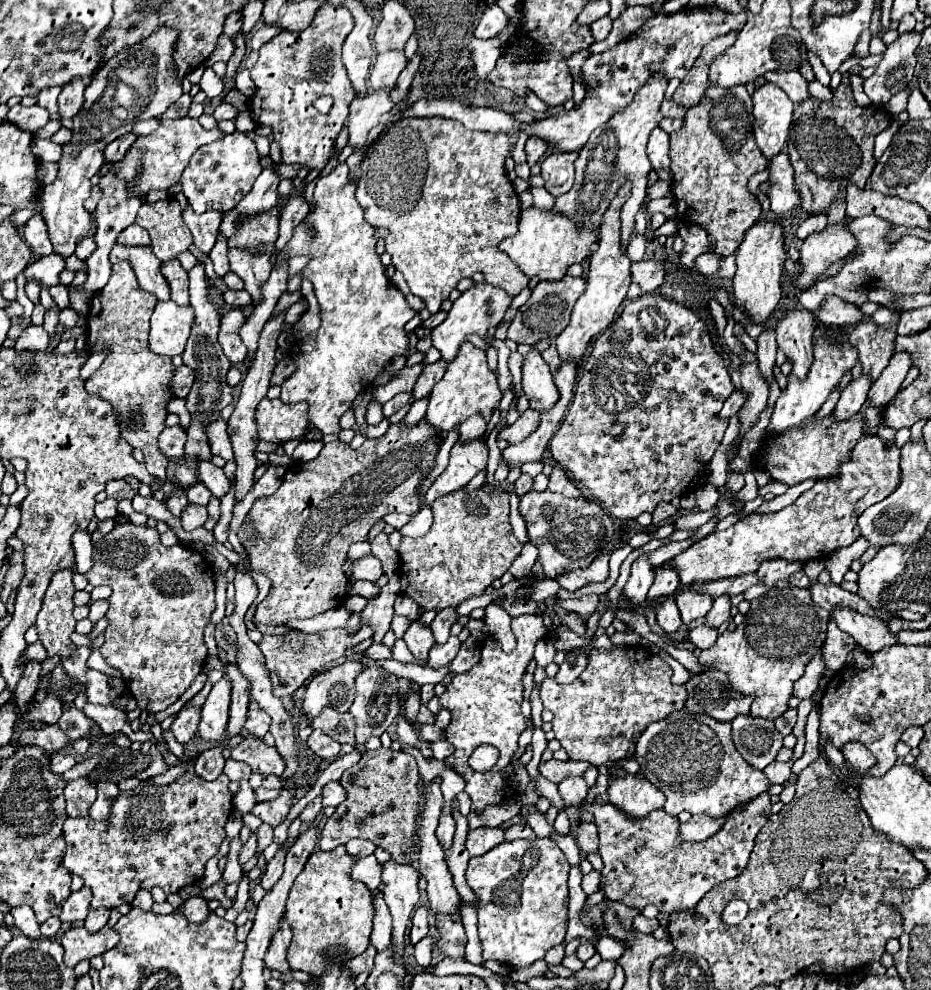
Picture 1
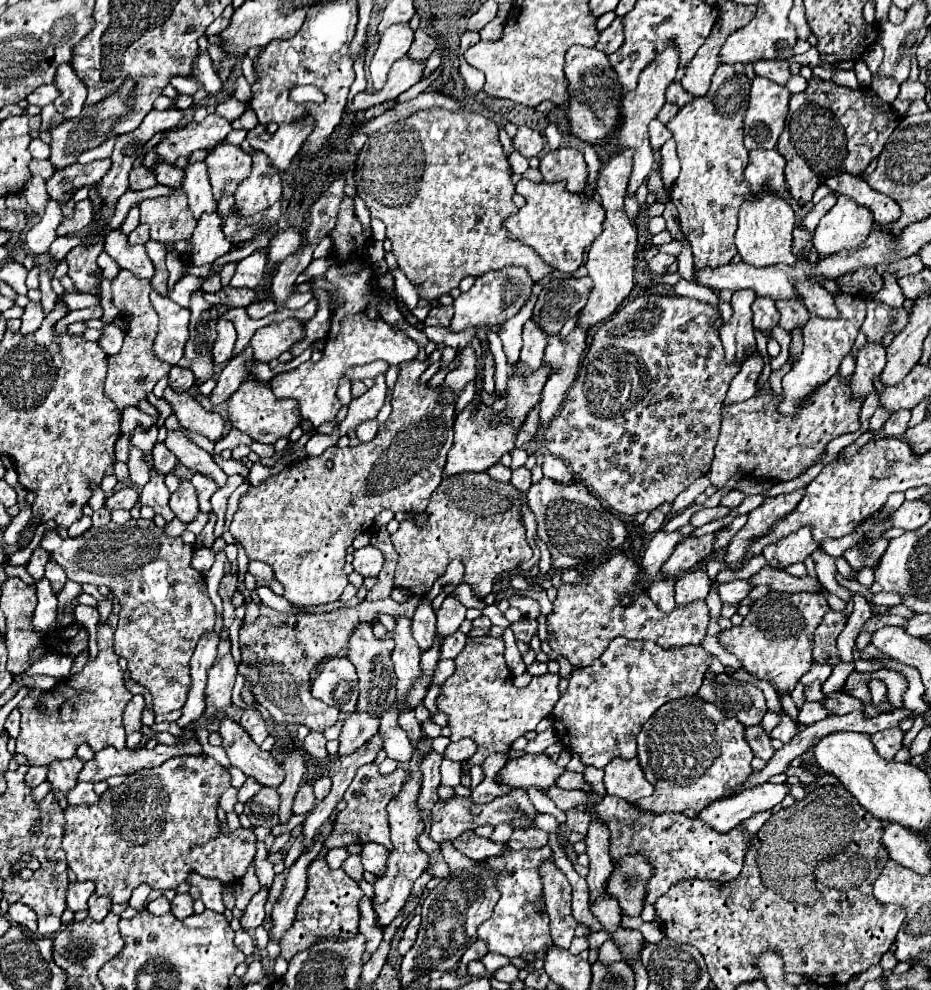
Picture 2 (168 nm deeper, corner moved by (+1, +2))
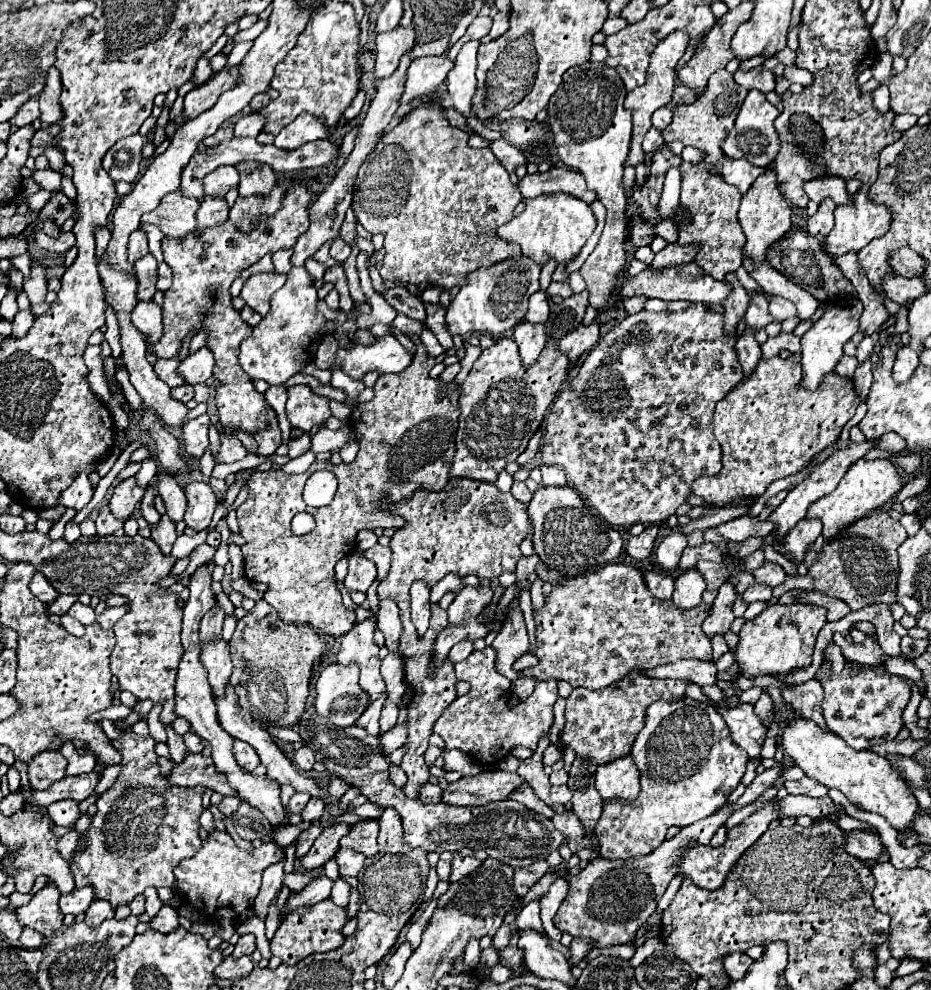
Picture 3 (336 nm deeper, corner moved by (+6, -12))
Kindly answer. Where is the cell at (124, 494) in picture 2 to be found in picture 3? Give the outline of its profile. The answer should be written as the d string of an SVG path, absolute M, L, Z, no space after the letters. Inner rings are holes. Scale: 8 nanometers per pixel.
M135 478L123 480L123 482L115 488L113 498L111 498L111 502L109 502L111 514L113 514L115 518L127 520L127 518L133 514L133 510L135 510L135 506L139 504L141 498L143 498L143 488L139 488L139 486L135 484Z

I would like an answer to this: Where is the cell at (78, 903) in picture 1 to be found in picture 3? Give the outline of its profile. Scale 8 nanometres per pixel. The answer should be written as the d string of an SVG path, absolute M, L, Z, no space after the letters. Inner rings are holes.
M85 886L79 890L73 890L71 894L63 894L59 900L59 908L63 914L81 914L89 908L93 902L93 888Z

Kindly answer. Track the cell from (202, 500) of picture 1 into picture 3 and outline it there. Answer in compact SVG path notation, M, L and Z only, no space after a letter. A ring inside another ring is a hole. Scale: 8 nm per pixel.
M191 482L185 486L187 496L187 512L185 512L185 524L193 530L205 530L211 522L211 516L217 508L217 498L209 484L205 482Z

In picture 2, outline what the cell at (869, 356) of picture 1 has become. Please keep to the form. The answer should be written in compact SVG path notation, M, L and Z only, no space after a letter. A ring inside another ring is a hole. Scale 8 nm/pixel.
M870 294L866 302L868 302L868 312L862 324L862 332L866 334L868 342L882 344L888 332L898 334L906 326L908 312L904 308L890 308L888 304L880 304L874 300L874 294ZM892 320L896 322L892 324Z

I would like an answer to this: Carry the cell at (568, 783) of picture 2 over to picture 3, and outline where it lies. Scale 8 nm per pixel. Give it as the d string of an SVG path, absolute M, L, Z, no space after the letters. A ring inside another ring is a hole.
M553 786L551 788L551 802L555 802L555 804L569 804L569 800L571 800L571 790L569 790L569 786Z

